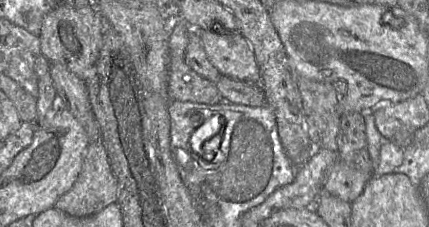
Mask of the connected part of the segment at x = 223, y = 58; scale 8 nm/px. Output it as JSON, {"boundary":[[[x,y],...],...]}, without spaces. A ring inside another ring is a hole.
{"boundary":[[[199,30],[199,35],[209,61],[221,75],[259,83],[260,69],[253,49],[239,31]]]}

